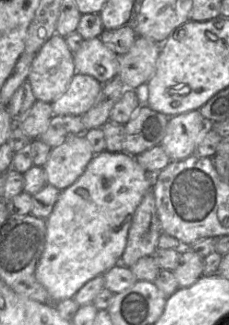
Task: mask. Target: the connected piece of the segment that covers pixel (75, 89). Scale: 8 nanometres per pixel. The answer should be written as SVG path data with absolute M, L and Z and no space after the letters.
M76 72L67 90L51 103L54 115L82 116L95 104L102 87L96 78Z

